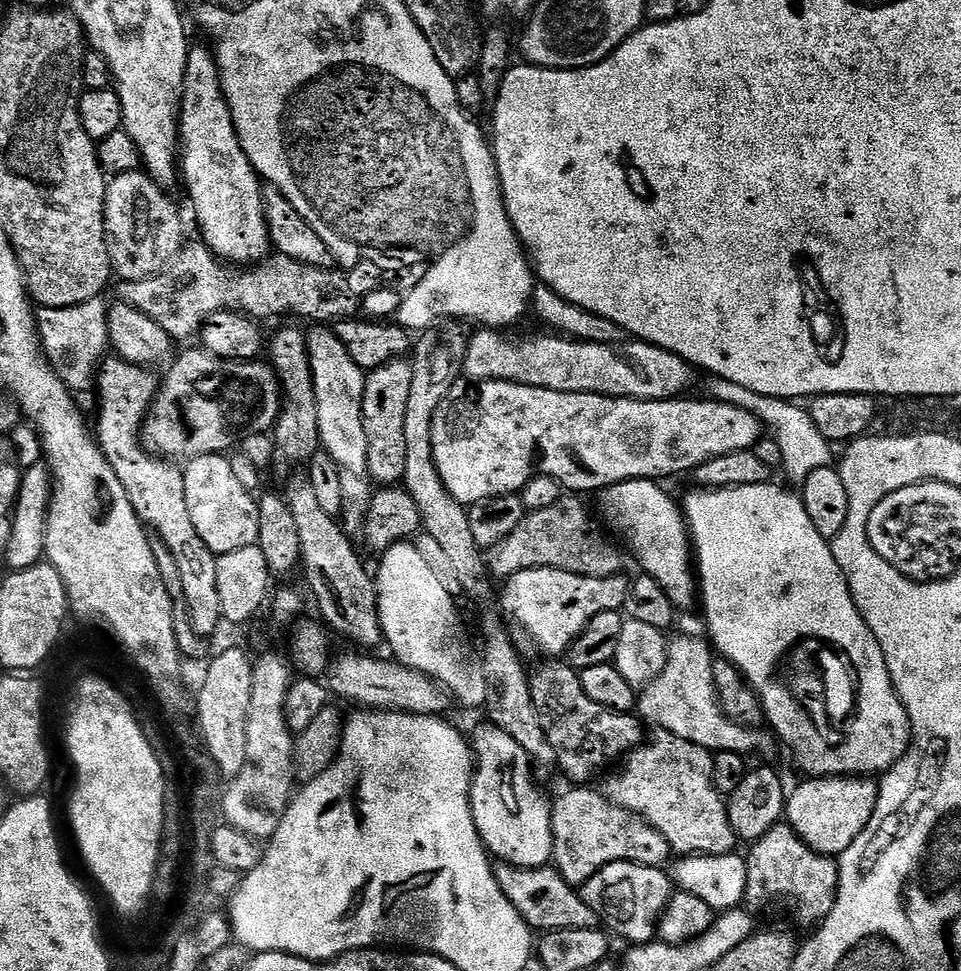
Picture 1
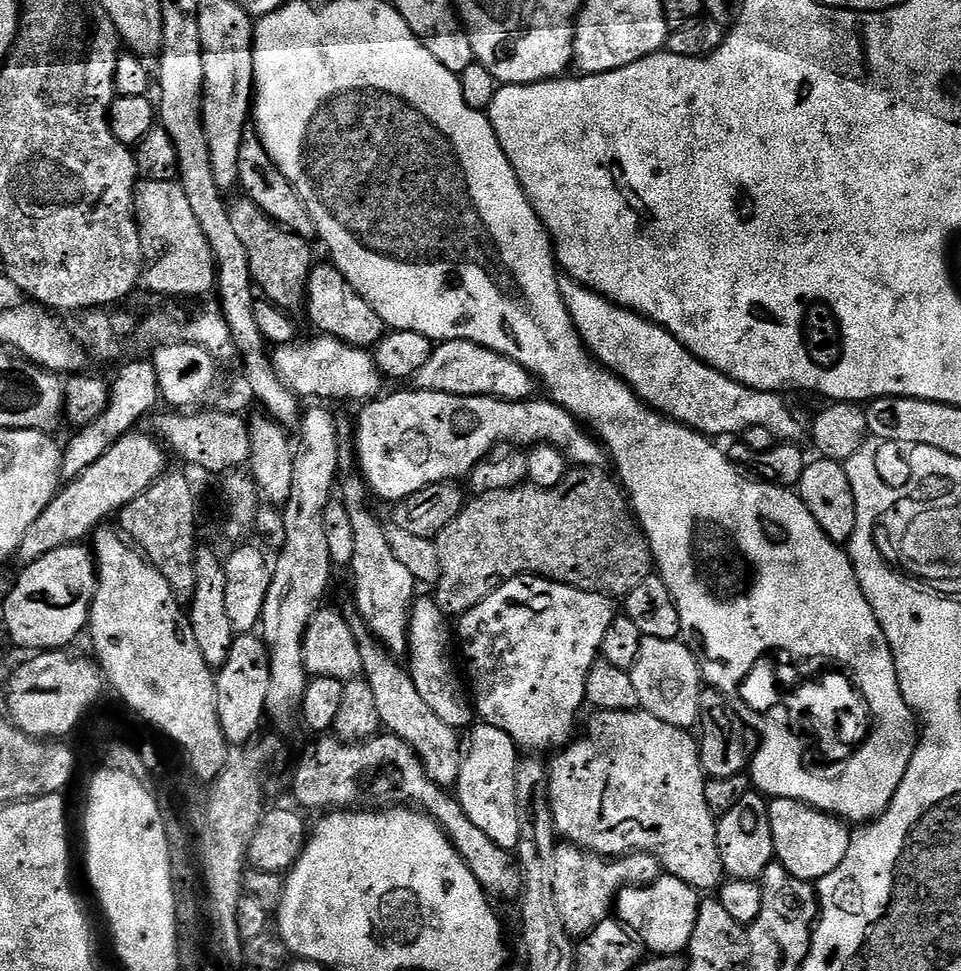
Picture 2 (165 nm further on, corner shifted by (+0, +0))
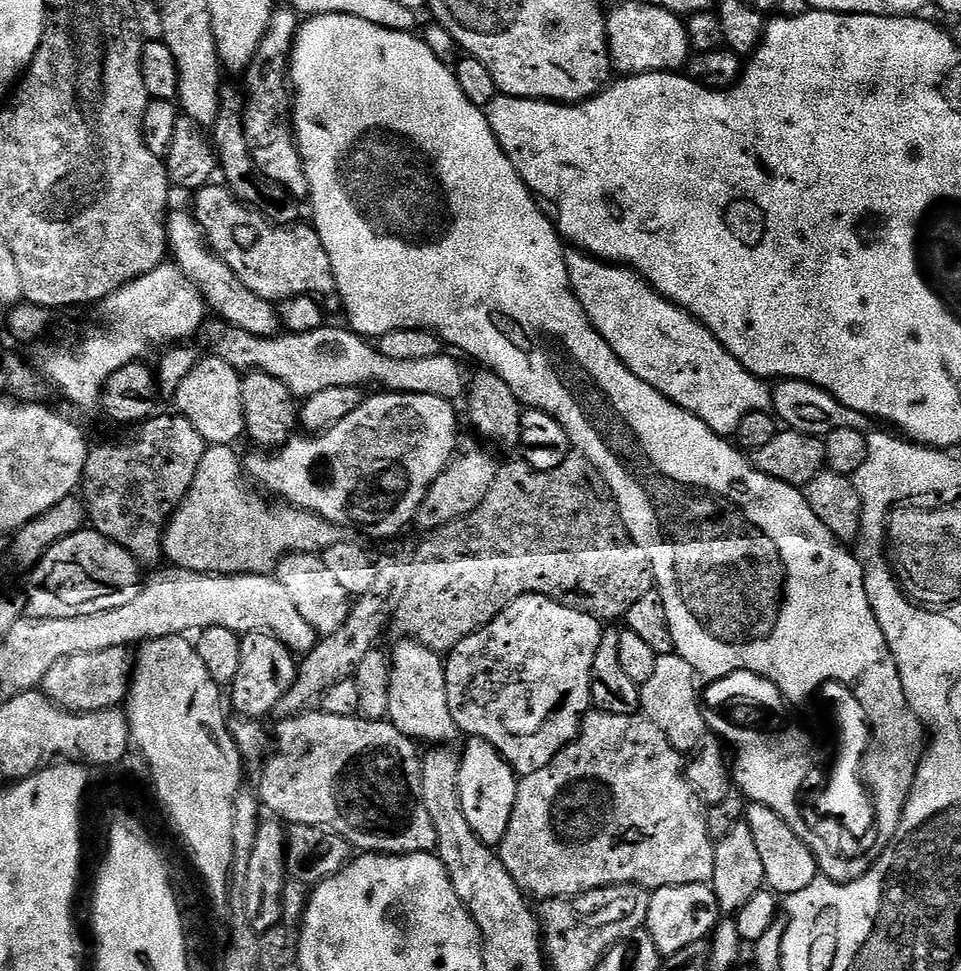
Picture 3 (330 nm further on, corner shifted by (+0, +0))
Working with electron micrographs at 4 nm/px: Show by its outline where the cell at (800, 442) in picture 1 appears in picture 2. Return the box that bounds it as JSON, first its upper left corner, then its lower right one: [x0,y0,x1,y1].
[558,275,800,441]

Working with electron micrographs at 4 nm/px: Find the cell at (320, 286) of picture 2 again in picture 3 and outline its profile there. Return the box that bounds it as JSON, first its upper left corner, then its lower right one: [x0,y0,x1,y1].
[191,182,336,302]

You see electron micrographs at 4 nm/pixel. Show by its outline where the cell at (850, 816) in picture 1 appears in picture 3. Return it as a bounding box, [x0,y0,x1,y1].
[746,803,818,898]

